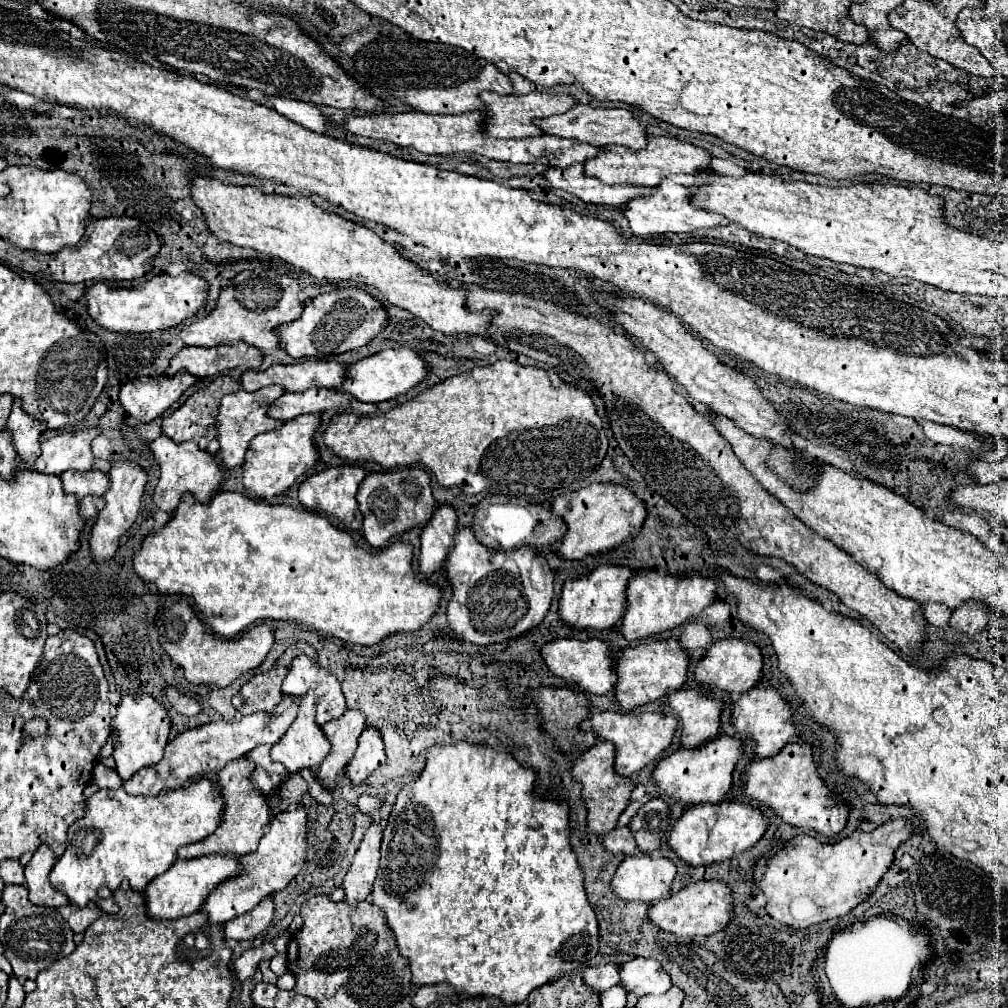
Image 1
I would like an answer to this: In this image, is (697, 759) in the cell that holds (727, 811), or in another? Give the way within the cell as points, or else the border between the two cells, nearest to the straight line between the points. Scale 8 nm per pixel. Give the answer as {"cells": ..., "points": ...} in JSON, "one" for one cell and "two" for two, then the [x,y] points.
{"cells":"two","points":[[688,808],[698,804],[718,803],[725,800]]}

